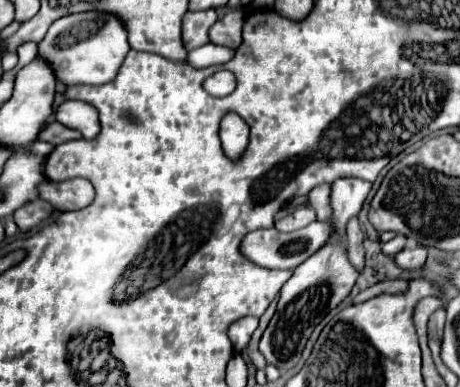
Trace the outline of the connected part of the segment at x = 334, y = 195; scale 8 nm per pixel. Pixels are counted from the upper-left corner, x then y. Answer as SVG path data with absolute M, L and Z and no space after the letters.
M339 178L331 188L331 208L333 208L333 228L345 236L345 224L351 216L359 214L367 194L371 190L371 182L361 178Z

